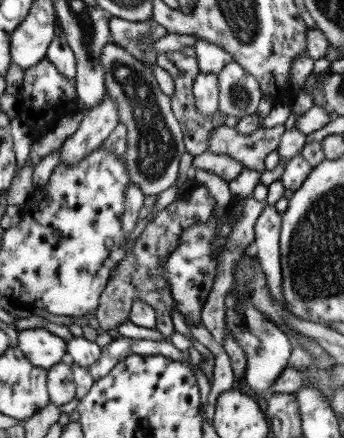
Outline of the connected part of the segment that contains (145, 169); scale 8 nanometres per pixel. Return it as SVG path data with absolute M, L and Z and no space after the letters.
M114 43L102 46L99 57L100 65L104 70L105 93L113 99L118 114L118 121L126 128L125 152L123 153L123 166L129 180L148 197L157 195L160 191L168 189L177 177L178 161L185 152L183 148L183 133L171 112L169 97L160 91L153 73L148 65L130 49L123 49Z

